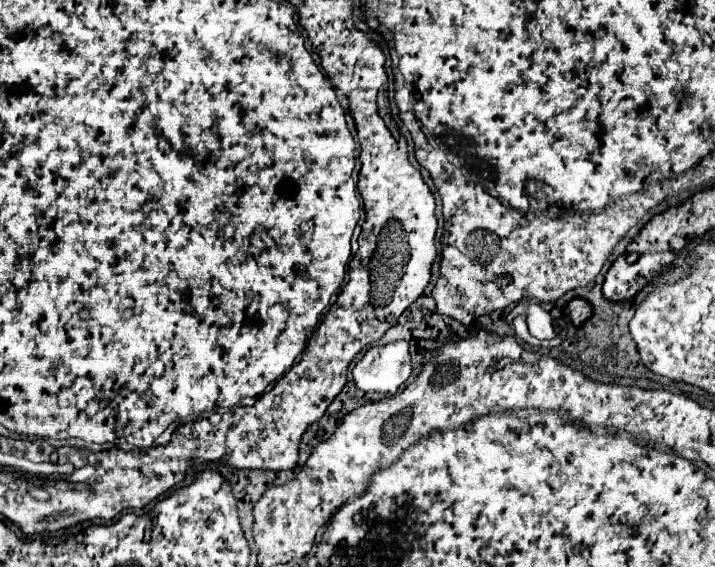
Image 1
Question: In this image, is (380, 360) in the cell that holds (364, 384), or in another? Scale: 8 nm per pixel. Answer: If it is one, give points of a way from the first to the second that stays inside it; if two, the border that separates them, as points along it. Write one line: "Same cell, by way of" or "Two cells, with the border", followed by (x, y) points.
Same cell, by way of (381, 377)

